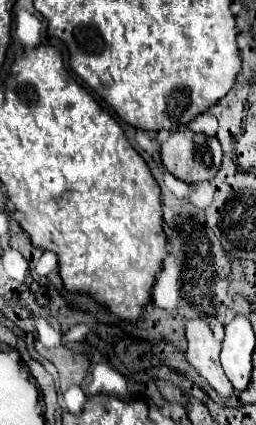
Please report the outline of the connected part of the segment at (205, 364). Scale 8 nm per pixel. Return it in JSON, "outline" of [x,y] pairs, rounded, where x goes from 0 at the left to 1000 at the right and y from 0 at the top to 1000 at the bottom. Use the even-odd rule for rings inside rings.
{"outline":[[[754,748],[730,753],[723,767],[730,786],[730,847],[738,856],[863,927],[863,932],[902,932],[910,908],[879,889],[871,861],[855,852],[855,819],[863,809],[840,800],[816,758],[801,748]]]}

